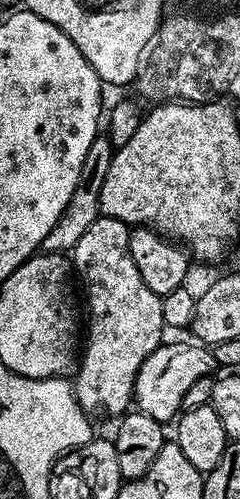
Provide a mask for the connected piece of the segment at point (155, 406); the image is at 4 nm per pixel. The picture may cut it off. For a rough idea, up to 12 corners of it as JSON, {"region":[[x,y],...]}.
{"region":[[168,342],[143,360],[136,409],[162,424],[195,380],[218,369],[212,349]]}

